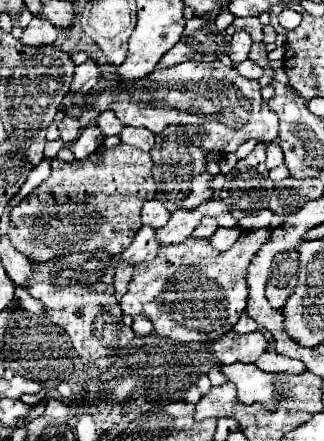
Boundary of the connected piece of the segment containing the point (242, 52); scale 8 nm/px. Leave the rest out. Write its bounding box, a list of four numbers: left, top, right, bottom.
[228,31,252,65]

